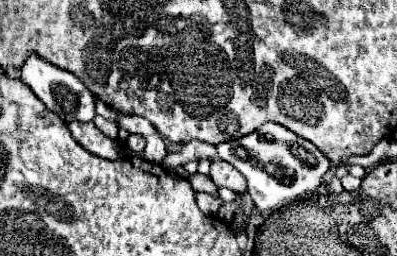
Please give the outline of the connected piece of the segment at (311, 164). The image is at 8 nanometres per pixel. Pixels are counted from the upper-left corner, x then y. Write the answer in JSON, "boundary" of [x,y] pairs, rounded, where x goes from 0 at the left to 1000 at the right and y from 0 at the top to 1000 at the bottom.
{"boundary":[[[690,477],[660,484],[615,539],[549,563],[544,582],[554,621],[579,633],[620,695],[635,781],[650,781],[650,820],[700,820],[746,789],[771,750],[801,750],[831,656],[831,625],[786,555],[751,539],[741,516]]]}

